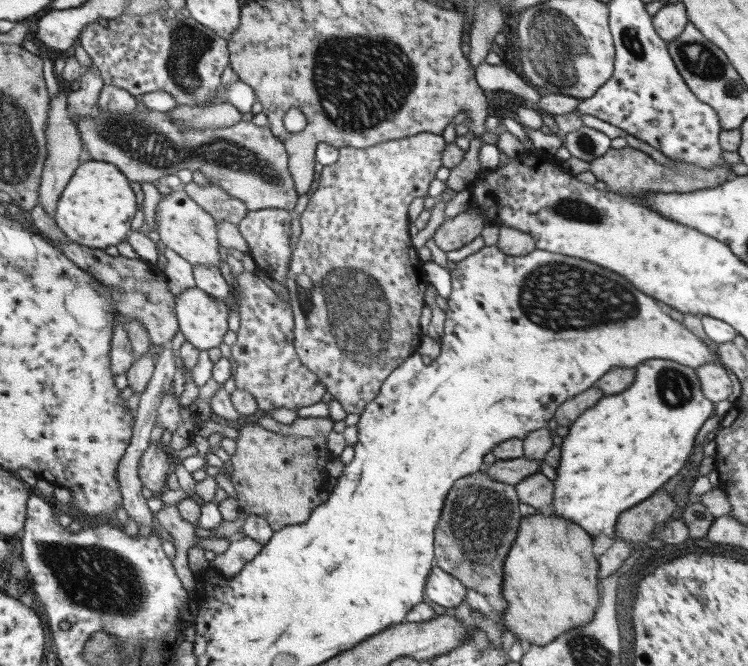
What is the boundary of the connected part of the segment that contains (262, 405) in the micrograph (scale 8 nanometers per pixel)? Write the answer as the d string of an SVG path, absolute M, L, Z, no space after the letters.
M242 271L234 279L231 287L232 297L236 293L236 300L240 304L240 327L237 340L231 346L231 356L238 363L235 374L236 388L249 392L256 400L260 409L270 412L275 408L290 408L297 411L299 408L312 406L322 400L326 394L325 386L316 374L302 364L294 346L293 310L288 301L282 301L265 283L257 273Z

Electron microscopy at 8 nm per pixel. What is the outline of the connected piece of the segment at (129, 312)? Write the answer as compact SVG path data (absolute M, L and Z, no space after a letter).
M72 240L67 245L58 243L58 248L78 268L91 274L108 291L110 299L115 302L117 312L128 319L135 318L141 322L148 333L152 346L170 344L179 330L176 316L176 301L174 294L168 289L167 280L158 276L154 270L140 258L131 259L122 255L108 255L105 249L90 248Z

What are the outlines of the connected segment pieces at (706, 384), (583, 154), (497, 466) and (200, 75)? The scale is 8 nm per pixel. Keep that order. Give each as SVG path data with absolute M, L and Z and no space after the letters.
M712 363L699 366L697 375L704 396L713 403L726 400L732 394L732 380L723 366Z
M583 125L574 132L563 135L563 145L572 157L592 162L611 148L611 139L600 130Z
M522 456L512 460L500 460L490 466L484 465L480 471L486 471L497 481L516 485L531 474L540 473L540 461L528 460Z
M180 11L146 13L136 17L120 14L118 19L108 21L108 26L100 26L98 23L86 25L79 38L80 47L90 56L93 66L98 68L105 86L124 89L134 97L156 91L168 92L177 100L178 105L206 106L216 103L216 99L210 98L210 93L222 85L220 79L229 65L226 40Z

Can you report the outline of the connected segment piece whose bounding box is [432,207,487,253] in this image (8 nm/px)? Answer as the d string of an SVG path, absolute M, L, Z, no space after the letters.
M469 207L452 219L445 219L440 228L435 232L432 240L436 247L444 252L460 249L466 244L470 244L485 225L486 218L475 207Z

